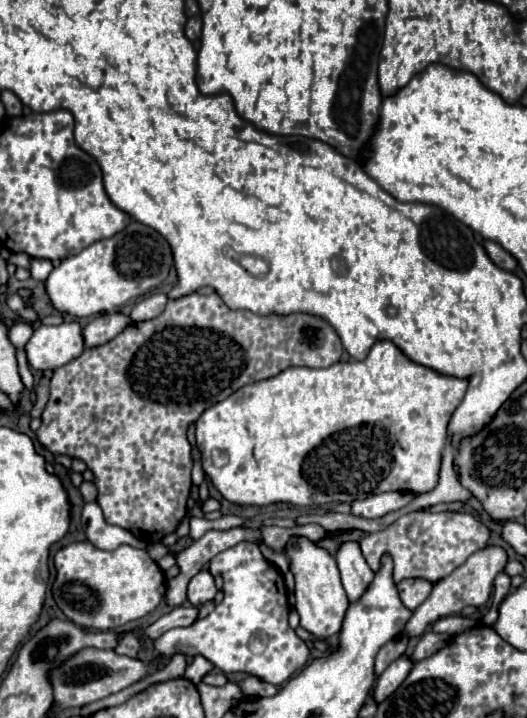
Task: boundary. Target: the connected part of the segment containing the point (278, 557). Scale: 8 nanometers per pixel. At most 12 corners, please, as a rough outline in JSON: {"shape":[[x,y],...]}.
{"shape":[[264,543],[260,545],[264,557],[282,574],[289,571],[284,553],[274,553]]}

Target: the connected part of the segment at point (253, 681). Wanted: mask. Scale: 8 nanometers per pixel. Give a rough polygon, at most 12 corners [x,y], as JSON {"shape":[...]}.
{"shape":[[248,675],[238,681],[244,695],[270,697],[278,687]]}

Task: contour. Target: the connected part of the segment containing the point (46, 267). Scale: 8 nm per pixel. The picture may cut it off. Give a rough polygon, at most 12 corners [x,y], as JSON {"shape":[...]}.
{"shape":[[34,258],[30,272],[33,279],[45,281],[52,270],[50,260]]}

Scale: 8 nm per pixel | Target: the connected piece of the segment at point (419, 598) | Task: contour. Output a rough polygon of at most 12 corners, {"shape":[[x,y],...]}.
{"shape":[[400,581],[402,603],[414,609],[430,595],[430,581]]}

